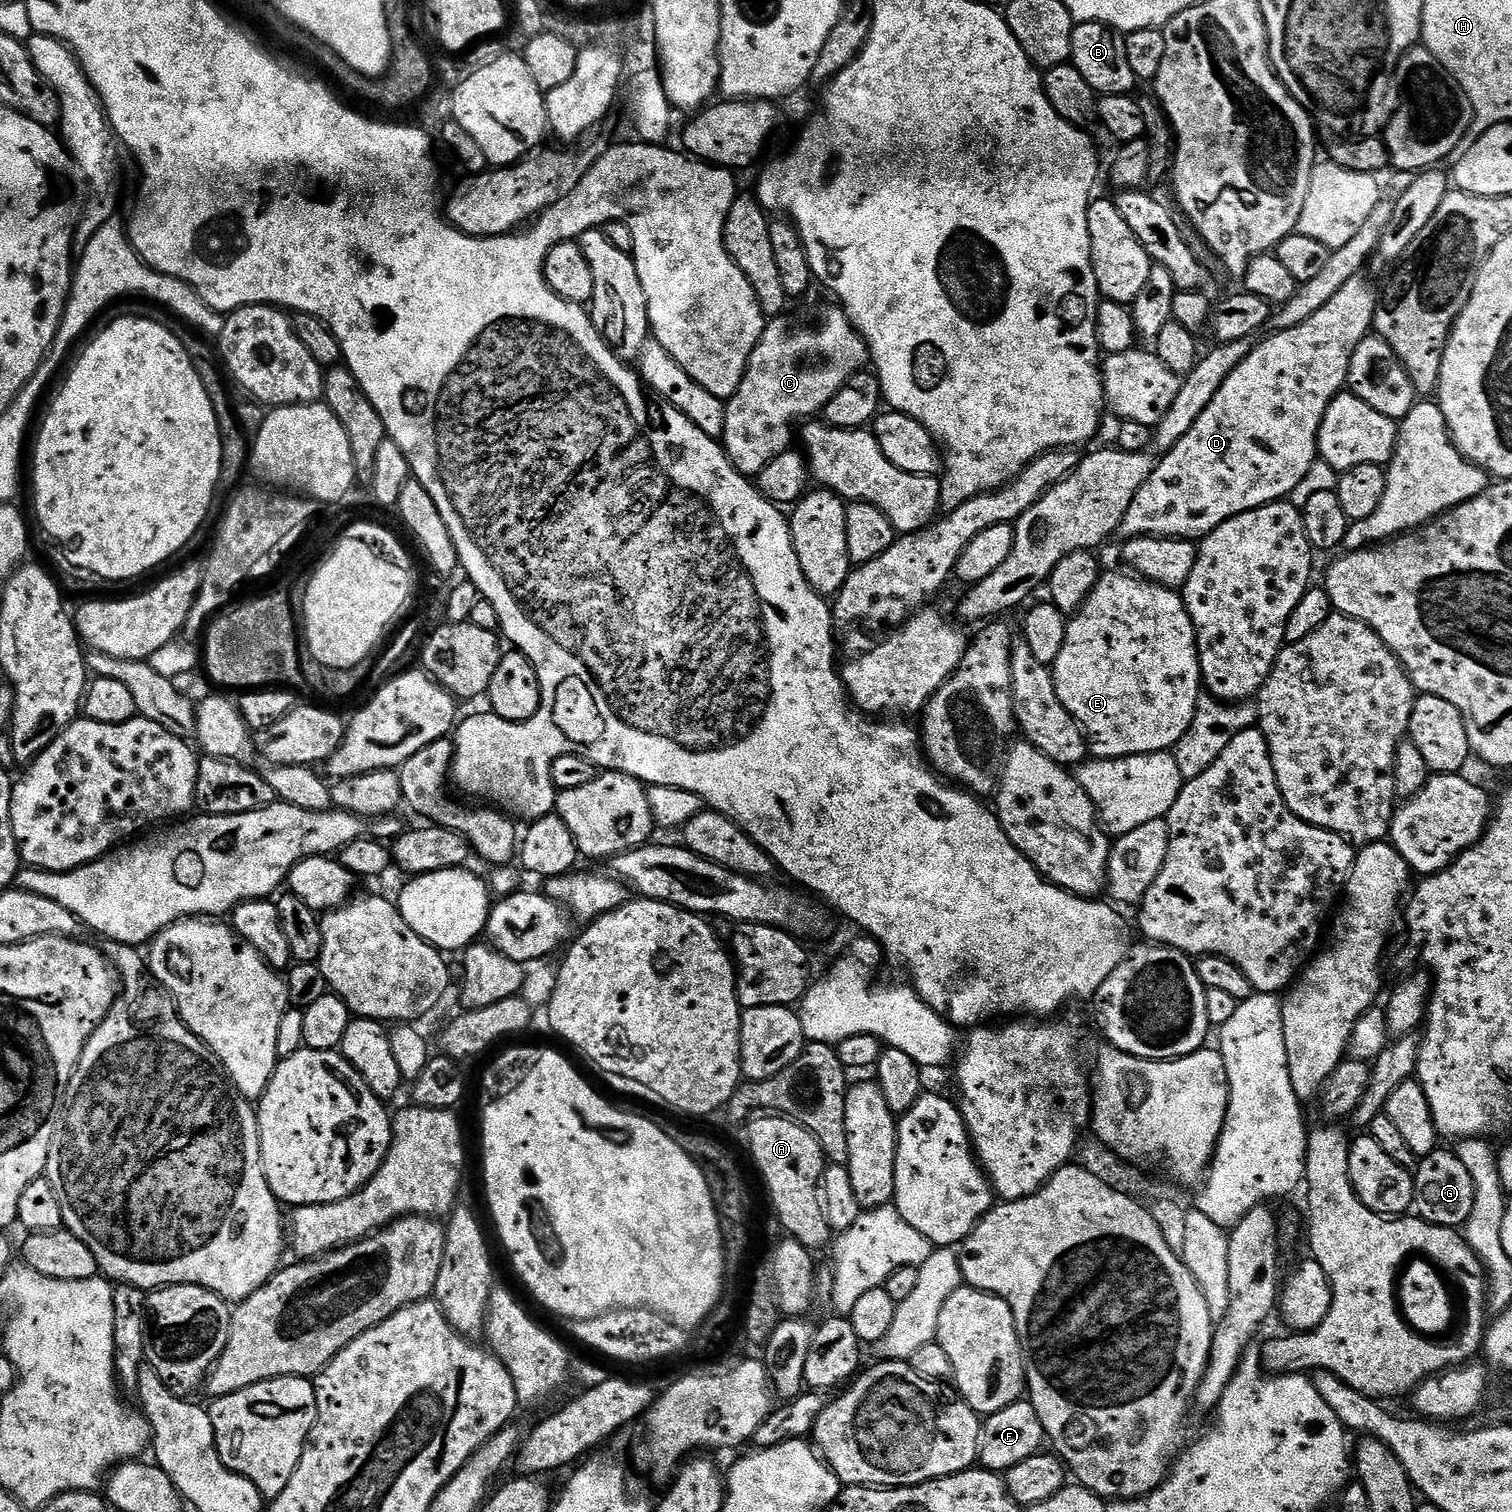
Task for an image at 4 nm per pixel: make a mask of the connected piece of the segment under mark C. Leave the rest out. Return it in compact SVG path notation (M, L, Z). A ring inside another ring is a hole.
M835 307L826 309L820 321L809 328L791 328L784 318L772 318L765 323L762 338L750 354L742 382L724 409L722 447L728 455L728 461L742 475L758 477L772 459L789 451L793 447L792 427L796 420L804 422L823 413L826 402L830 402L830 398L834 398L834 394L846 386L848 379L869 367L868 343L856 333L843 307Z

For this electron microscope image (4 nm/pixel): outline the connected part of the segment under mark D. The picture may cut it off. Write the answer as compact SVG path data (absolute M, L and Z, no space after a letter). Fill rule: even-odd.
M1360 274L1350 278L1346 282L1346 286L1342 286L1342 290L1338 290L1338 294L1334 294L1334 298L1330 298L1330 302L1326 302L1326 306L1322 306L1322 310L1318 310L1318 314L1306 318L1306 322L1302 322L1302 326L1294 326L1294 330L1282 330L1265 335L1265 340L1261 344L1259 341L1253 347L1252 353L1237 366L1234 374L1230 374L1230 378L1226 378L1226 382L1222 382L1222 390L1218 390L1218 394L1214 394L1210 406L1206 406L1206 410L1202 410L1202 414L1198 414L1198 422L1194 422L1194 426L1190 426L1190 430L1170 451L1159 457L1156 468L1150 474L1150 478L1146 478L1142 490L1138 490L1138 494L1134 494L1134 502L1130 502L1130 510L1126 510L1126 518L1122 518L1120 523L1119 535L1124 540L1133 540L1139 536L1171 536L1177 540L1196 542L1211 534L1218 526L1222 526L1222 522L1226 522L1238 514L1291 497L1294 486L1298 486L1298 482L1302 482L1302 478L1306 478L1306 470L1310 470L1310 466L1318 458L1319 428L1326 417L1327 408L1334 402L1337 395L1345 391L1350 370L1350 358L1354 358L1354 350L1358 350L1358 342L1362 342L1362 338L1373 331L1372 320L1376 317L1378 292L1372 289L1370 281L1363 280L1363 278L1364 276Z

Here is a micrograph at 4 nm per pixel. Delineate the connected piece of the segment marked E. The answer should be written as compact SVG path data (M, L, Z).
M1105 571L1101 575L1090 598L1086 598L1080 611L1069 619L1062 654L1058 654L1055 664L1051 665L1062 706L1070 710L1083 728L1089 753L1102 760L1151 756L1174 749L1186 734L1194 718L1196 700L1202 693L1196 631L1183 595L1124 572Z

